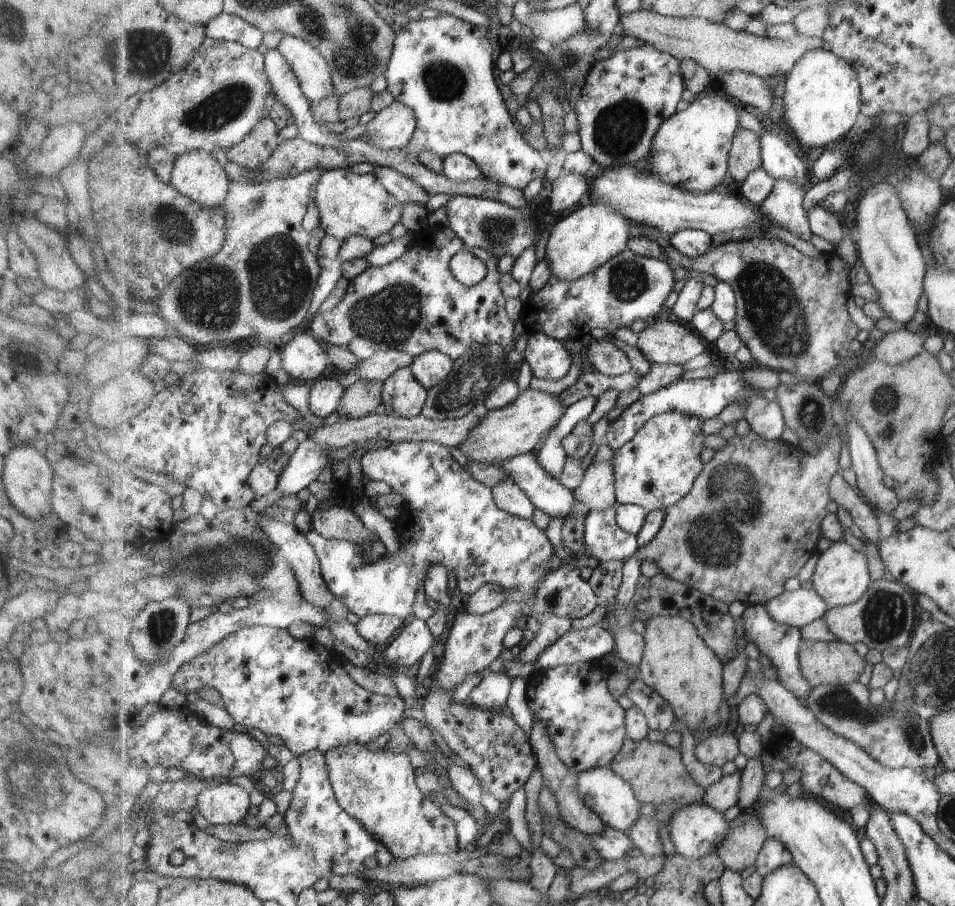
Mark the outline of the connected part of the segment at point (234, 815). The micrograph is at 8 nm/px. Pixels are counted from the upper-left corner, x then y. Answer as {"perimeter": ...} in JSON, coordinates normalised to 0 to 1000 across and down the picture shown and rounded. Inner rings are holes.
{"perimeter":[[[240,863],[210,873],[206,889],[220,911],[250,911],[260,903],[263,881],[259,871]]]}

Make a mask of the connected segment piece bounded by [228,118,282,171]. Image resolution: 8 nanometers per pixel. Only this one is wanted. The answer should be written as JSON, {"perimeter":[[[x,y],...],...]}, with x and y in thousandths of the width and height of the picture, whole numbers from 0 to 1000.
{"perimeter":[[[276,130],[254,157],[240,166],[239,175],[264,189],[269,188],[294,159],[292,143],[291,137],[286,131]]]}

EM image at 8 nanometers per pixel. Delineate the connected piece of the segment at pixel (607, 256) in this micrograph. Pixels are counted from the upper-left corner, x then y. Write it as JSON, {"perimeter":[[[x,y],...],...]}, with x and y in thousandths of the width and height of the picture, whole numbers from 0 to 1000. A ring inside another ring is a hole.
{"perimeter":[[[619,223],[595,236],[576,255],[571,285],[575,287],[578,306],[603,310],[616,304],[658,274],[663,246],[635,224]]]}

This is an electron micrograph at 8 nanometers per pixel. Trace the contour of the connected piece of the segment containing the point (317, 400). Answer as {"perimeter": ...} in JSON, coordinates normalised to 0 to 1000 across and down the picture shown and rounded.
{"perimeter":[[[336,418],[327,426],[325,435],[326,453],[335,460],[342,461],[353,455],[362,428],[352,418]]]}

